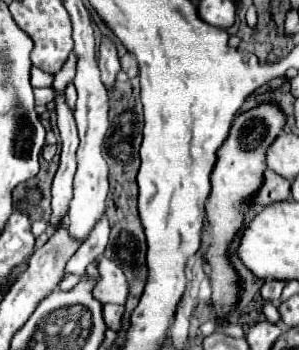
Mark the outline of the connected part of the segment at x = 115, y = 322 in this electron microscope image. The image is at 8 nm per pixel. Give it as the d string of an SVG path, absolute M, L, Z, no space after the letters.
M104 304L104 318L106 318L108 328L120 330L120 328L122 328L122 316L124 316L124 306Z

